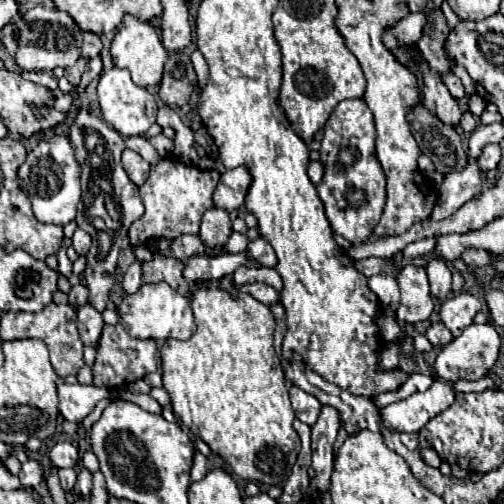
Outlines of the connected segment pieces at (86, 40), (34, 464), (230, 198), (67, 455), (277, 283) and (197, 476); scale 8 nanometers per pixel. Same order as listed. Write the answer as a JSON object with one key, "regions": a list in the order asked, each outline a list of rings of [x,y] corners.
{"regions":[[[[83,32],[83,46],[81,46],[81,56],[83,58],[95,58],[101,52],[101,40],[97,34]]],[[[29,458],[23,468],[21,468],[21,474],[19,474],[19,480],[21,480],[21,486],[23,488],[35,488],[41,480],[43,480],[43,472],[39,468],[39,462]]],[[[239,166],[239,168],[227,170],[225,174],[221,174],[221,180],[219,180],[217,190],[213,194],[215,206],[223,208],[227,212],[241,208],[245,202],[245,194],[247,194],[249,184],[251,184],[251,174],[247,172],[247,168]]],[[[57,442],[51,448],[49,458],[51,458],[53,466],[57,466],[57,468],[75,468],[77,462],[79,462],[79,452],[69,442]]],[[[241,268],[243,270],[243,278],[237,278],[237,282],[243,282],[243,284],[247,284],[247,282],[263,282],[263,284],[269,284],[269,286],[273,286],[277,292],[283,288],[283,280],[281,280],[281,276],[277,274],[277,270],[273,270],[273,268]]],[[[195,452],[193,470],[191,470],[191,480],[193,480],[193,482],[199,482],[199,480],[203,480],[205,474],[207,474],[207,458],[205,458],[201,452]]]]}

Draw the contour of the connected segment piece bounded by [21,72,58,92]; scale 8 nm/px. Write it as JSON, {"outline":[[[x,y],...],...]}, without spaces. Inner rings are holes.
{"outline":[[[22,72],[22,77],[36,84],[44,86],[52,92],[58,89],[58,80],[48,72]]]}

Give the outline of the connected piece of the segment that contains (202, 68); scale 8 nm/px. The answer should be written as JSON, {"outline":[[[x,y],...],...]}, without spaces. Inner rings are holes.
{"outline":[[[195,50],[191,54],[191,62],[195,66],[195,72],[197,72],[197,78],[199,78],[199,86],[197,86],[197,96],[203,92],[205,84],[207,84],[207,62],[203,58],[203,54],[199,50]]]}

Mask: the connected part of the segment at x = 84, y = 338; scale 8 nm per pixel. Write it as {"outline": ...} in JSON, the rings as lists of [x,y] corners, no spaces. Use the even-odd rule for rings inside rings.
{"outline":[[[85,304],[77,310],[77,330],[79,330],[79,338],[85,346],[93,346],[97,348],[97,342],[99,342],[99,336],[101,336],[101,330],[103,330],[103,318],[101,314],[91,306],[91,304]]]}

